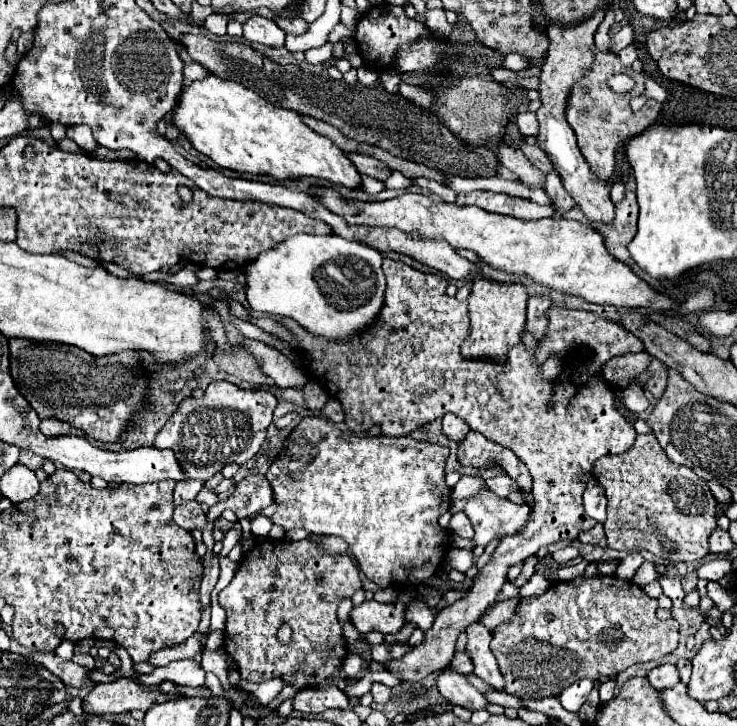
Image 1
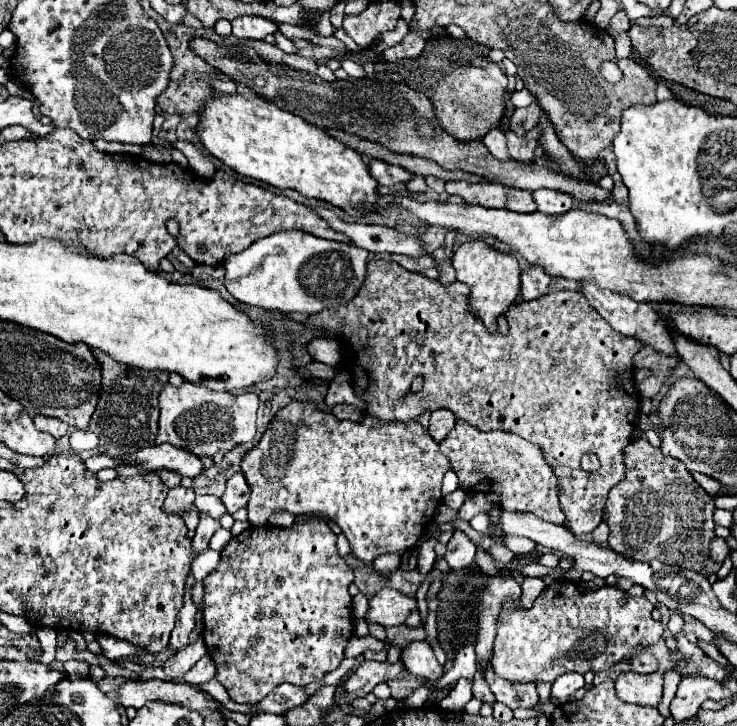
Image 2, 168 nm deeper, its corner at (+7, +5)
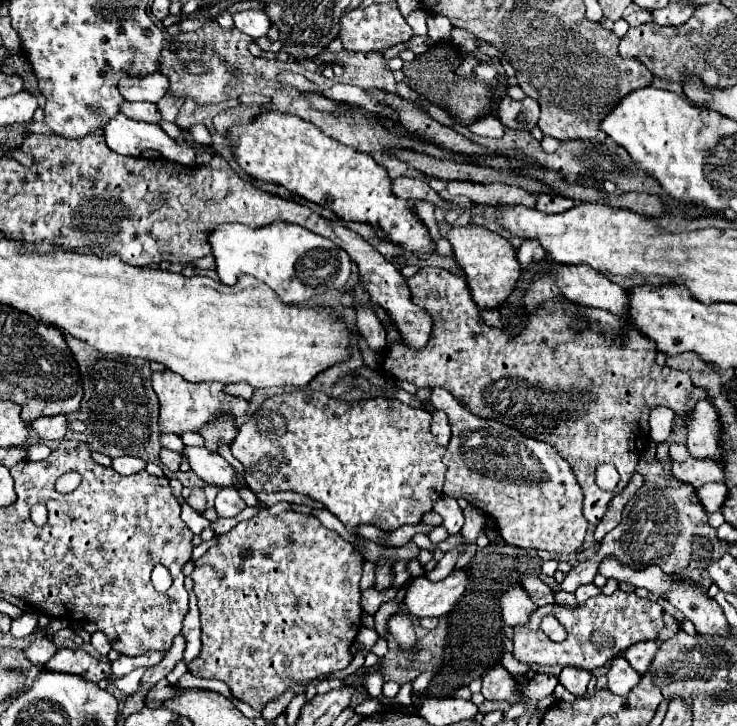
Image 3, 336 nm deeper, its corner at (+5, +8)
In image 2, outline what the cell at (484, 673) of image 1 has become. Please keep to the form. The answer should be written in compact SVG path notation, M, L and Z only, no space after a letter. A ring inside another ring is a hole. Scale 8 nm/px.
M487 671L485 681L489 683L497 701L507 705L509 709L517 709L517 707L531 709L536 707L539 701L535 683L513 683L513 681L501 679L493 671Z

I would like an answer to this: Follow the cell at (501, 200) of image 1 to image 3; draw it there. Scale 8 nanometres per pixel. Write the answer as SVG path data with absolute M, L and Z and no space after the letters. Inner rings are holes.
M453 180L447 184L449 194L453 196L467 196L475 204L523 204L527 208L535 206L535 196L525 192L519 186L505 186L505 184L477 184L477 182L461 182Z

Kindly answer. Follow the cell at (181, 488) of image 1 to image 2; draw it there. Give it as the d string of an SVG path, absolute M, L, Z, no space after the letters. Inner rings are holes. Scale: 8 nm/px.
M159 469L159 471L157 471L157 475L163 479L163 483L165 483L167 487L177 487L177 485L181 483L181 475L179 475L179 473L175 473L175 471Z

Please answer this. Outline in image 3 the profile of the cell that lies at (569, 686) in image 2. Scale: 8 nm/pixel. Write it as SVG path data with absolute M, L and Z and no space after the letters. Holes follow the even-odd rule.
M563 668L563 672L559 674L559 682L575 696L583 696L587 692L589 678L591 678L589 672L577 668Z

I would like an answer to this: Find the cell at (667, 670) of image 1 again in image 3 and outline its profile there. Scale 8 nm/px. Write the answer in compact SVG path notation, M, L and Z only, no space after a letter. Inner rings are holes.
M637 642L633 644L633 648L625 650L625 658L627 662L641 674L645 674L649 670L649 664L653 662L655 658L655 652L657 652L657 644L655 642Z

